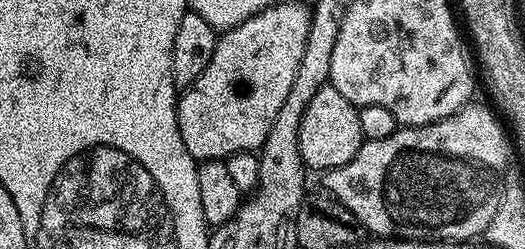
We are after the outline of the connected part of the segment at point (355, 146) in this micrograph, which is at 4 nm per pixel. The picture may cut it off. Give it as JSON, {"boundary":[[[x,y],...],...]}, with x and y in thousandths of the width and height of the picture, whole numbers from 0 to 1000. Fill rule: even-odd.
{"boundary":[[[630,333],[613,345],[606,382],[590,398],[590,430],[583,430],[583,462],[575,462],[571,498],[571,618],[581,667],[608,687],[651,671],[682,622],[693,570],[684,434],[667,418],[659,382],[650,382]]]}

